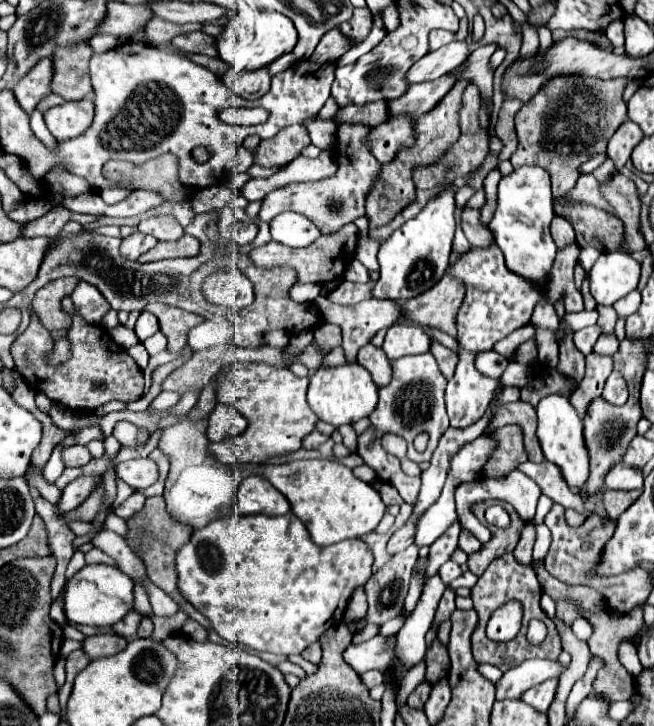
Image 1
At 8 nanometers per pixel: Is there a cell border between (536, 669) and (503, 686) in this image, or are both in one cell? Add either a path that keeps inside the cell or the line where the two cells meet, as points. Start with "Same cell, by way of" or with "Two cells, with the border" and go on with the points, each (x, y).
Same cell, by way of (518, 676)

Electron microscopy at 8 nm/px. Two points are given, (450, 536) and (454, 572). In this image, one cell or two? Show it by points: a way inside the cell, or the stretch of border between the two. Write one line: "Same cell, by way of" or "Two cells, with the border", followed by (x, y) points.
Two cells, with the border (438, 573), (439, 568), (441, 568), (441, 566), (443, 566), (445, 562), (449, 562), (449, 560), (452, 559)

